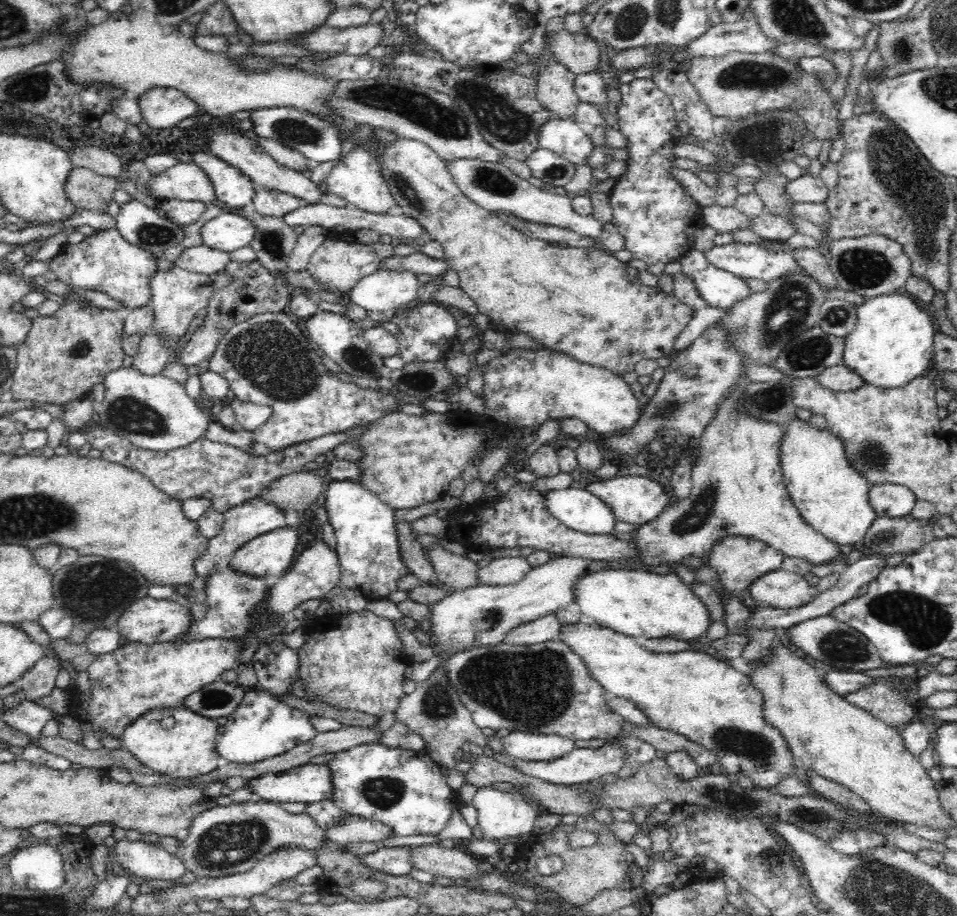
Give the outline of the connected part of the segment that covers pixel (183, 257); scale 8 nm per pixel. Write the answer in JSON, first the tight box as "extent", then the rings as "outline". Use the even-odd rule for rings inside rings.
{"extent":[174,244,230,276],"outline":[[[203,244],[184,249],[174,264],[190,272],[211,276],[224,271],[230,261],[229,253]]]}

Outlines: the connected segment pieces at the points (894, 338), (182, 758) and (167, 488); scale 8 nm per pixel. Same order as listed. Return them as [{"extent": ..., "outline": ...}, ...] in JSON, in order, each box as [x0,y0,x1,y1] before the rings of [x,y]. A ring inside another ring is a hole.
[{"extent":[842,291,937,388],"outline":[[[902,291],[865,299],[857,306],[854,330],[844,337],[842,364],[857,372],[866,384],[882,388],[908,384],[930,370],[933,363],[932,342],[937,335],[934,327],[932,318]]]},{"extent":[121,704,222,778],"outline":[[[183,704],[176,708],[154,708],[150,712],[146,712],[140,719],[134,720],[129,727],[122,732],[121,742],[122,749],[130,751],[136,760],[139,760],[144,766],[150,768],[158,774],[167,774],[172,778],[194,778],[200,774],[208,774],[212,770],[216,770],[222,763],[222,758],[217,752],[219,726],[214,719],[190,712]],[[170,716],[174,718],[174,725],[171,728],[164,728],[162,720]]]},{"extent":[87,426,356,514],"outline":[[[103,426],[87,429],[87,442],[91,448],[100,450],[101,457],[115,464],[126,465],[128,469],[140,472],[148,478],[155,488],[170,497],[176,497],[183,502],[190,498],[206,498],[211,501],[213,510],[222,514],[230,508],[235,508],[244,502],[259,497],[276,478],[287,473],[301,472],[304,465],[325,454],[338,444],[356,441],[356,432],[327,434],[317,439],[283,449],[270,452],[268,456],[248,455],[247,451],[214,441],[210,435],[202,436],[184,448],[162,452],[160,450],[142,450],[134,446],[127,438],[114,434]]]}]

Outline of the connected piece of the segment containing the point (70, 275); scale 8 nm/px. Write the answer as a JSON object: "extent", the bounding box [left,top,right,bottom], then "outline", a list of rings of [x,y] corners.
{"extent":[48,228,158,311],"outline":[[[112,228],[86,236],[80,243],[68,243],[56,256],[48,260],[50,270],[56,274],[57,280],[74,288],[98,290],[110,294],[110,298],[120,300],[126,306],[126,311],[129,311],[150,304],[149,280],[158,272],[156,259],[154,253],[130,243]]]}

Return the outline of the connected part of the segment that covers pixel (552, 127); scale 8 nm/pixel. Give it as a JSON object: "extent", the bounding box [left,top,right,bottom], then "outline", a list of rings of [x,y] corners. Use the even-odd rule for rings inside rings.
{"extent":[539,119,594,165],"outline":[[[551,119],[541,127],[539,133],[540,148],[555,152],[573,165],[586,164],[594,143],[582,128],[570,120]]]}

